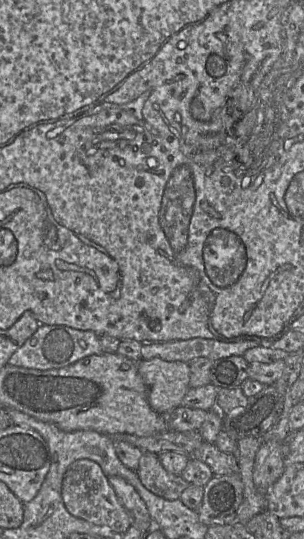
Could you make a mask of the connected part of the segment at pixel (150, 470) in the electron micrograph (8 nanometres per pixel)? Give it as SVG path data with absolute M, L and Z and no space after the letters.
M143 452L136 473L149 491L167 500L179 499L190 485L180 475L166 471L158 455L152 452Z

